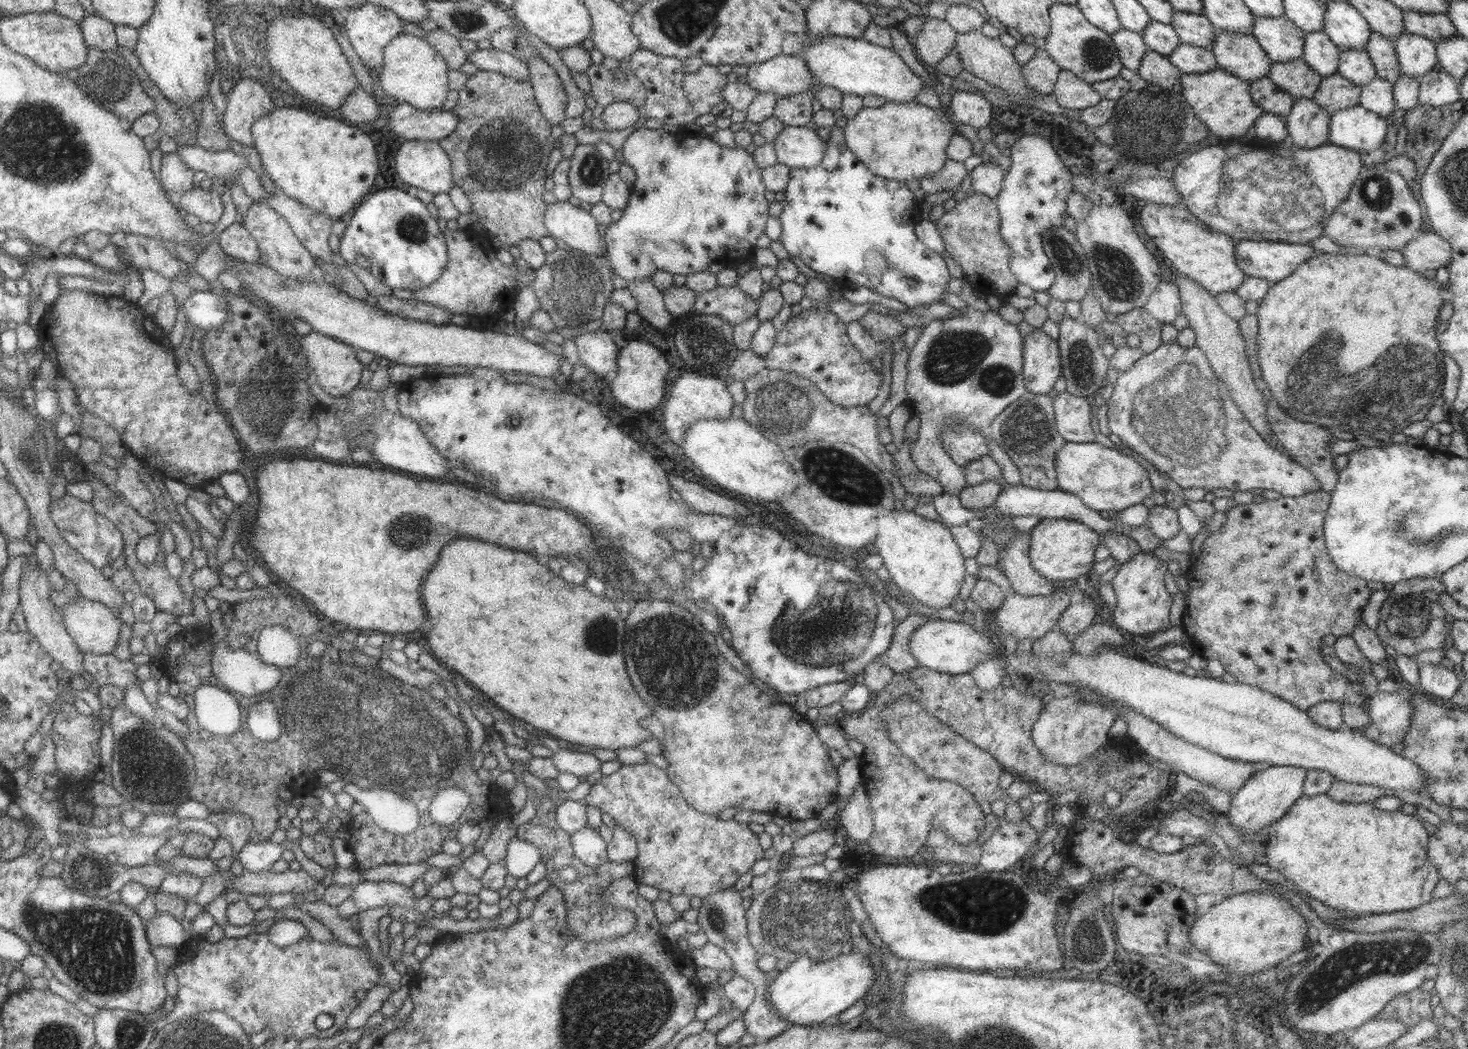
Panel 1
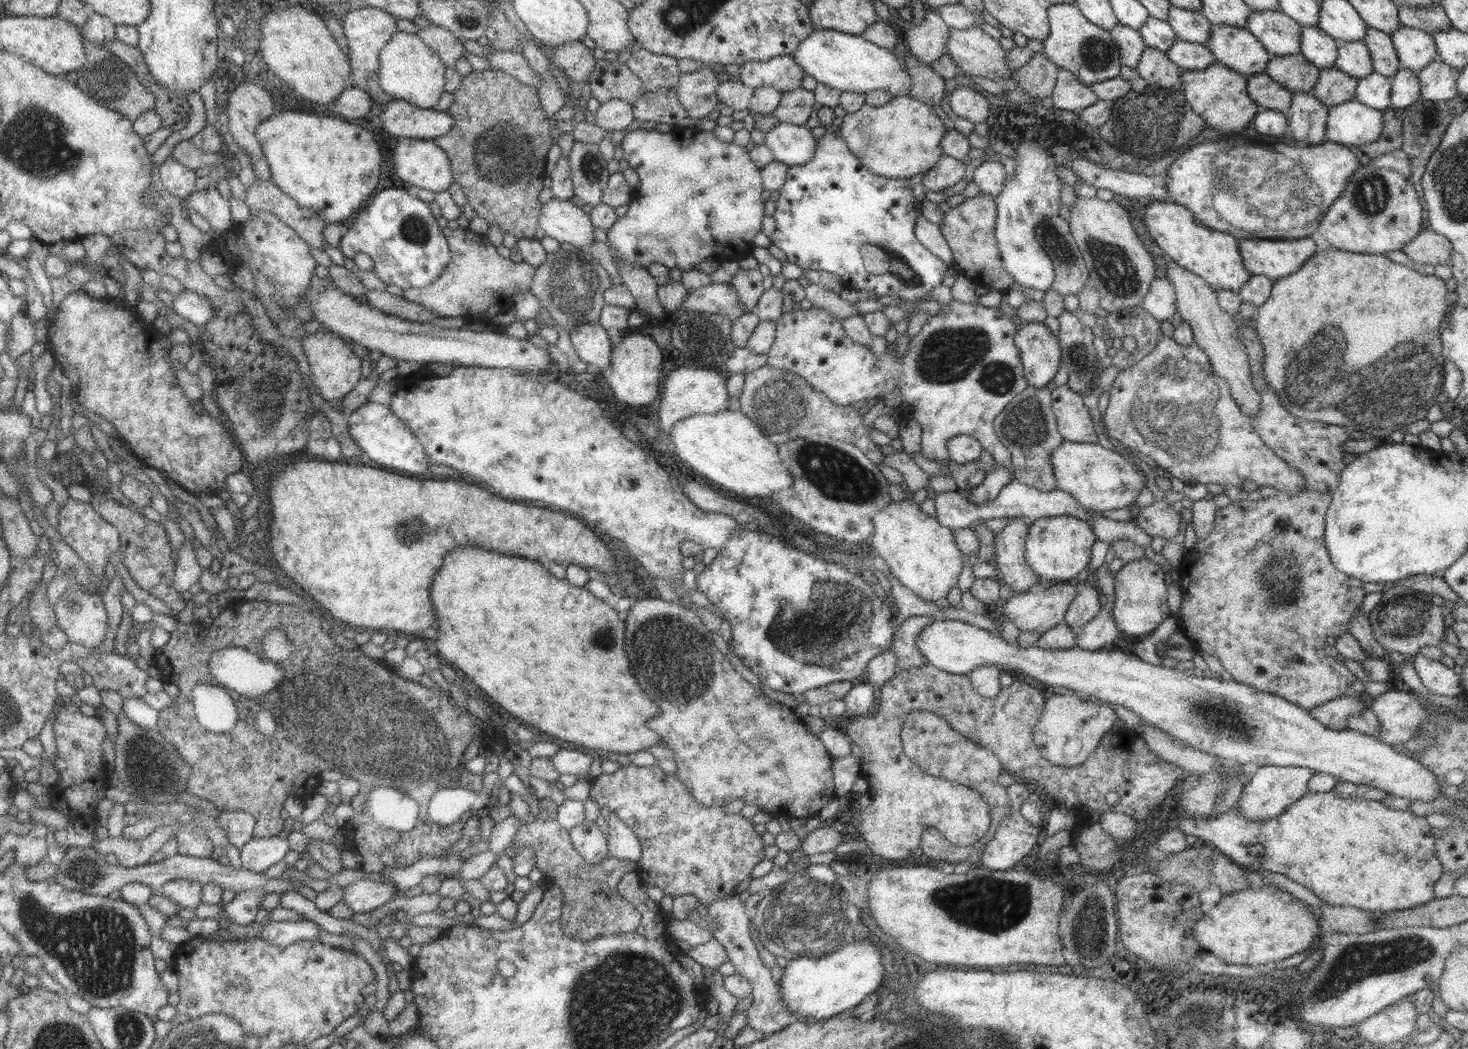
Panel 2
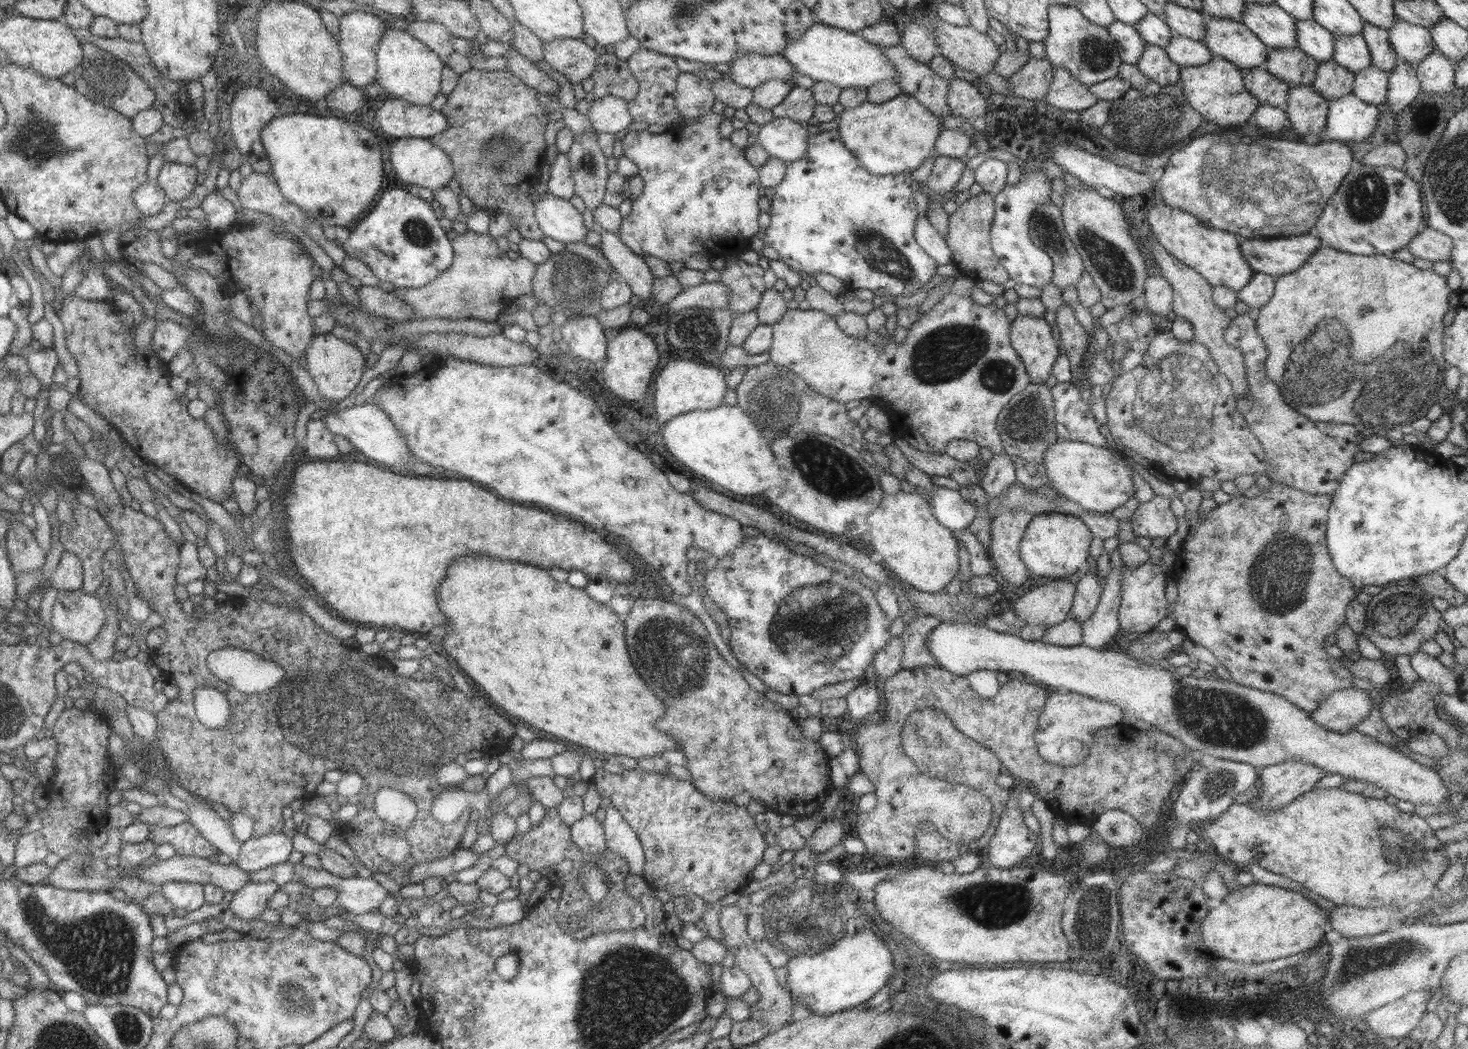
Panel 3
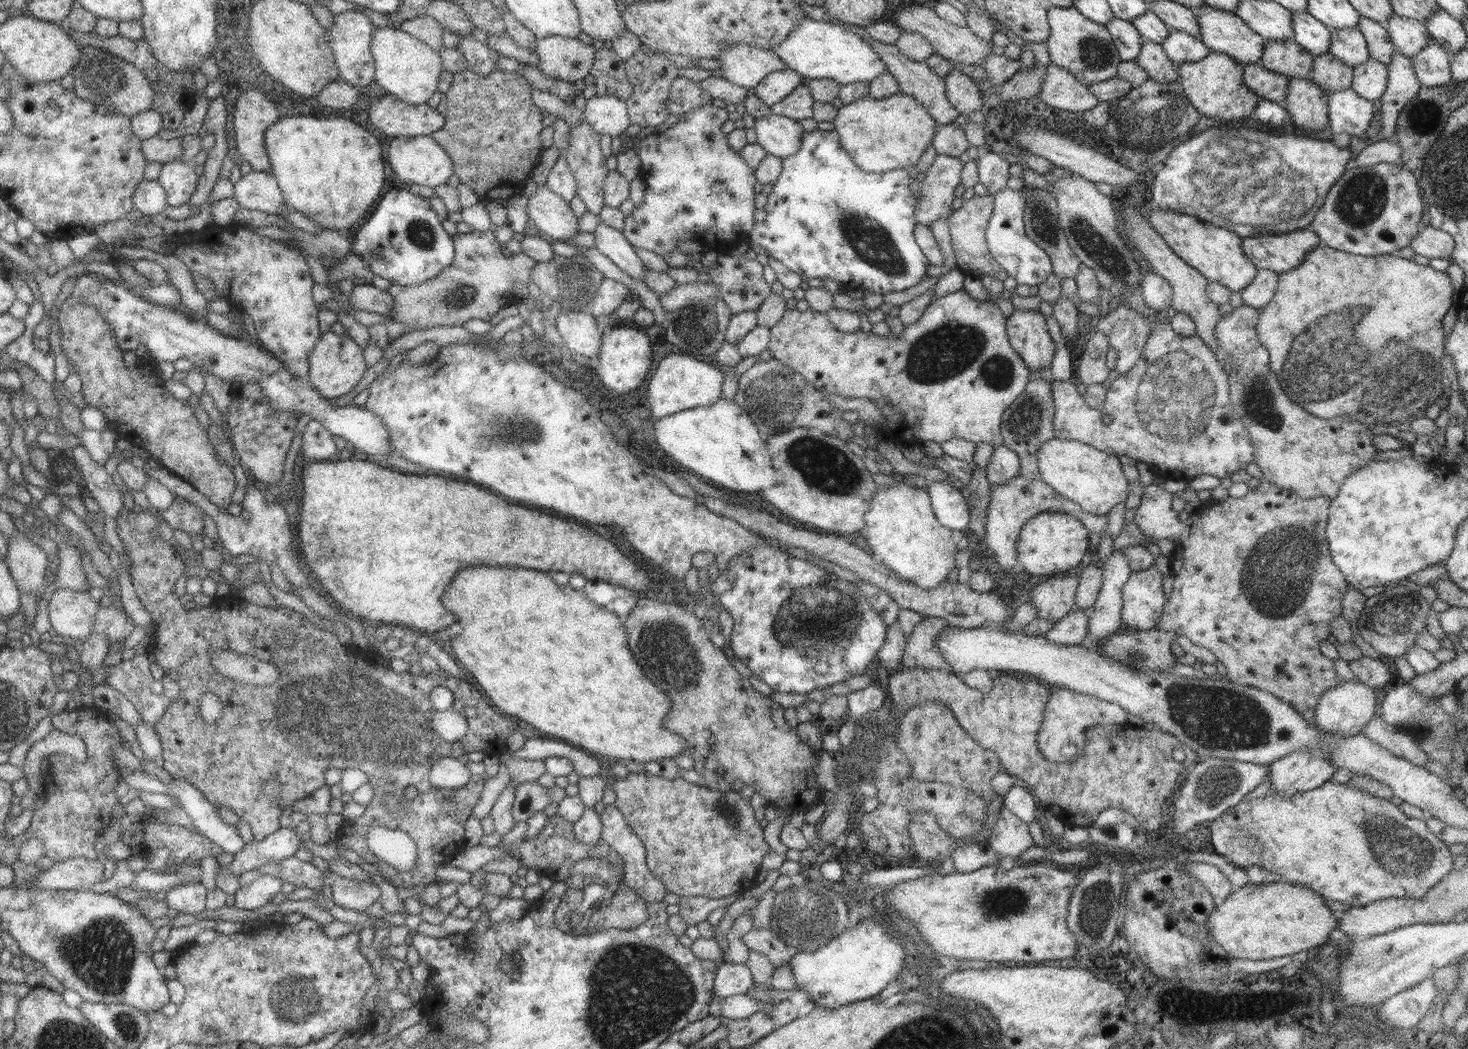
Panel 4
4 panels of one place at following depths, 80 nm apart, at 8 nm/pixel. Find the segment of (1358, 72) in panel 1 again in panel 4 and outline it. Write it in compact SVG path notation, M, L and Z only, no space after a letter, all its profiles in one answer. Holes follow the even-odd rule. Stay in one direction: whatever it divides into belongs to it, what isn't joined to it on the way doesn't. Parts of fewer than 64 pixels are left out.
M1333 29L1330 33L1328 52L1341 63L1353 69L1368 59L1368 48L1359 29Z

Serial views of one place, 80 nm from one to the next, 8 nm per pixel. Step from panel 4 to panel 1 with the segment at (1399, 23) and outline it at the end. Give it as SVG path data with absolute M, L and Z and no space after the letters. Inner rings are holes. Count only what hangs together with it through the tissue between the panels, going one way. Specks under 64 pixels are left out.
M1403 32L1393 42L1401 75L1417 79L1438 64L1435 43L1424 36Z

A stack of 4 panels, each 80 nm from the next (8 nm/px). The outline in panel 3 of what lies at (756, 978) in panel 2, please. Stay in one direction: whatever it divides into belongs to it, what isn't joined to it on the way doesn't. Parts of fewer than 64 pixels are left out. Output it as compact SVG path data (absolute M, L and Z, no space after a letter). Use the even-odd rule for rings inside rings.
M718 903L715 909L719 909L717 925L723 936L722 944L733 954L734 966L749 977L750 984L755 988L757 994L759 994L756 1003L750 1006L750 1010L753 1012L753 1014L750 1015L750 1019L758 1020L763 1026L768 1026L769 1030L771 1026L775 1026L775 1024L791 1022L793 1004L790 992L777 984L774 969L768 963L768 960L754 947L752 939L747 935L745 924L748 916L743 914L734 904L720 906L720 903Z

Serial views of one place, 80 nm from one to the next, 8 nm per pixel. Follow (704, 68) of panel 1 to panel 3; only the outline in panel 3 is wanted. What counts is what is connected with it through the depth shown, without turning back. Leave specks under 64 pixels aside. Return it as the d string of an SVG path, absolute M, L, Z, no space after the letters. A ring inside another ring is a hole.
M679 72L676 78L674 105L685 121L703 116L711 110L714 96L710 82L696 72Z

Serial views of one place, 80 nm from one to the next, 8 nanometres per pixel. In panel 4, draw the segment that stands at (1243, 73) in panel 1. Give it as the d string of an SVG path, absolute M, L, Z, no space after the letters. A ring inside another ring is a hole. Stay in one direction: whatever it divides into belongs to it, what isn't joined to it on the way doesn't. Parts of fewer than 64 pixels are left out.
M1207 7L1195 9L1201 42L1213 52L1230 56L1242 66L1258 62L1264 40L1235 14Z

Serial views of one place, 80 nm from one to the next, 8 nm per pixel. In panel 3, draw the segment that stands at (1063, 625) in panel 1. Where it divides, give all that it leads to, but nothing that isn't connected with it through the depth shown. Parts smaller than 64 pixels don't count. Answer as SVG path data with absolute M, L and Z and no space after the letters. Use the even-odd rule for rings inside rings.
M1089 571L1074 581L1076 591L1069 609L1069 615L1077 622L1083 622L1087 620L1088 616L1091 616L1097 606L1102 591L1102 582L1095 573Z

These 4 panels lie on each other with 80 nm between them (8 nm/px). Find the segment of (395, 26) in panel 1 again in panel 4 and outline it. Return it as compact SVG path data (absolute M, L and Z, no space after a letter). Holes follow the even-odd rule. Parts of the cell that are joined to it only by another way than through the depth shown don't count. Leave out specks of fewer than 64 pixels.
M347 10L333 17L333 27L326 31L339 78L356 88L367 86L374 80L374 58L370 42L375 29L369 18L363 16L361 12Z

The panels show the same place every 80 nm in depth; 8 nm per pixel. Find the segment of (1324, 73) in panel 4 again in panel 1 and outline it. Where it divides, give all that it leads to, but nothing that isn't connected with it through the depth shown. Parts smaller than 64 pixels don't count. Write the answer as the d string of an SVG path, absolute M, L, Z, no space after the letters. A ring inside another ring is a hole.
M1335 73L1320 79L1312 99L1331 115L1338 110L1359 105L1359 95L1359 86Z

